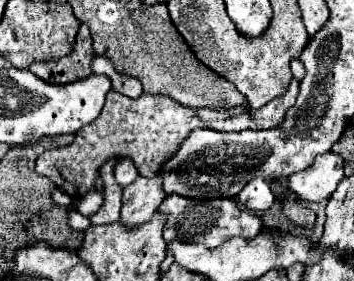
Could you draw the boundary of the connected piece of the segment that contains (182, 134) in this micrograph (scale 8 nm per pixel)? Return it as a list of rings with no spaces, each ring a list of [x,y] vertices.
[[[293,78],[288,90],[283,96],[271,100],[267,106],[259,110],[249,110],[243,106],[233,108],[189,108],[175,102],[169,96],[161,94],[143,94],[141,98],[133,100],[115,90],[107,94],[105,106],[99,118],[87,126],[83,126],[75,140],[69,146],[49,150],[37,158],[37,174],[43,174],[55,182],[57,188],[67,192],[71,198],[79,198],[87,194],[87,190],[95,188],[95,180],[99,178],[99,168],[115,154],[129,154],[135,160],[135,166],[141,176],[153,178],[159,174],[161,166],[173,158],[179,150],[181,142],[189,136],[195,128],[209,128],[217,132],[241,132],[247,128],[273,128],[280,126],[285,118],[285,110],[289,110],[296,102],[300,83]]]

